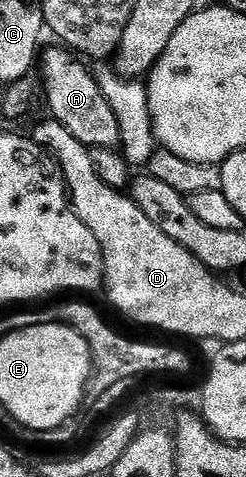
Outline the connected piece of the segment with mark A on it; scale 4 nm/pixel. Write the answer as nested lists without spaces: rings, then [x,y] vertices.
[[[65,47],[57,49],[46,48],[39,57],[39,73],[45,80],[43,85],[43,99],[49,103],[48,116],[54,121],[63,123],[79,143],[95,147],[107,147],[117,149],[121,143],[121,132],[119,131],[119,119],[115,111],[111,111],[111,103],[99,91],[99,83],[96,76],[91,72],[84,60],[78,54]]]

